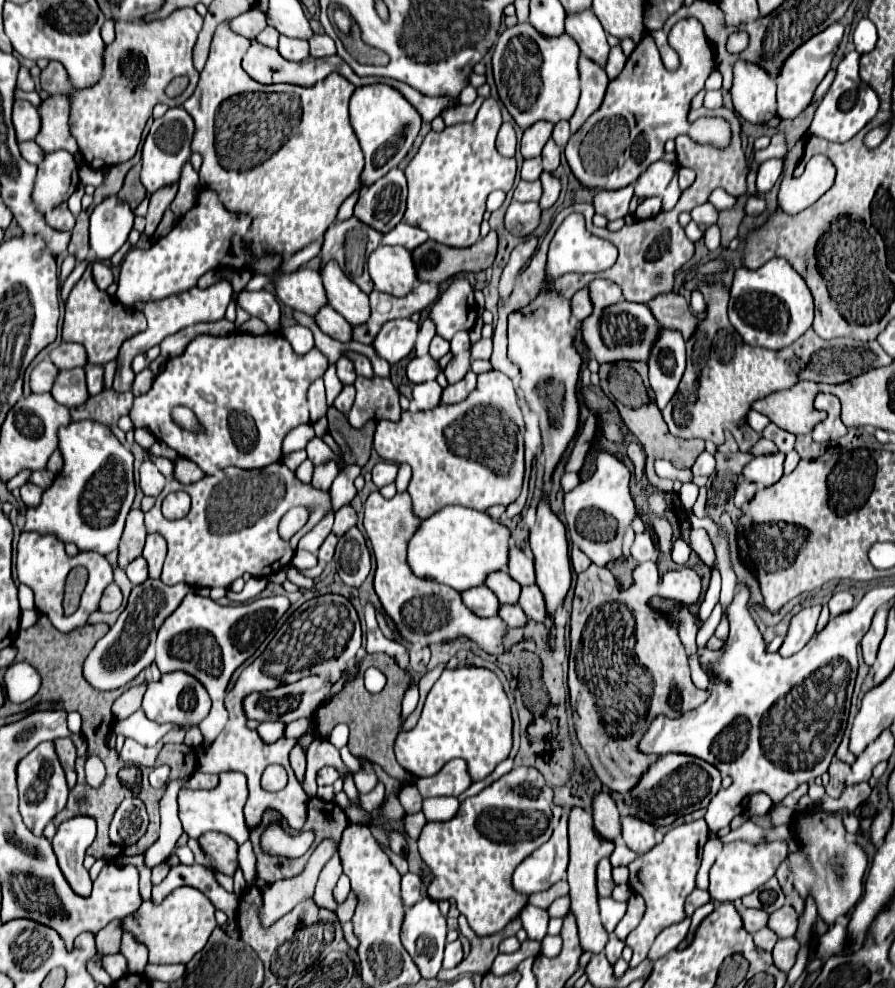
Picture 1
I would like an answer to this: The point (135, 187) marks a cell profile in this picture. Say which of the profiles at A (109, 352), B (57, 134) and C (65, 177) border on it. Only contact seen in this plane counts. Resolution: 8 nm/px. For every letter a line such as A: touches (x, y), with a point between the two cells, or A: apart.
A: apart
B: apart
C: apart

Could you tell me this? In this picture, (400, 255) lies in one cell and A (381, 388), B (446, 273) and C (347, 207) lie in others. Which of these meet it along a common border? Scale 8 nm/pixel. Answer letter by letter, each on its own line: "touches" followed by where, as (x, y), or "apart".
A: apart
B: touches (415, 265)
C: apart

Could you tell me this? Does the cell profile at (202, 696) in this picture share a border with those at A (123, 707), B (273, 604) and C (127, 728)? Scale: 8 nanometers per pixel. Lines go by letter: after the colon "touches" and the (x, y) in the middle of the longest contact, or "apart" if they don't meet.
A: touches (143, 694)
B: touches (197, 680)
C: touches (155, 721)

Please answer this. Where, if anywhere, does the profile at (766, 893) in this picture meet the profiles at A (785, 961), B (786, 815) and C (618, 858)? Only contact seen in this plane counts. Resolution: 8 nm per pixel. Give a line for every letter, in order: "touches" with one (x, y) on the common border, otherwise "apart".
A: apart
B: apart
C: apart

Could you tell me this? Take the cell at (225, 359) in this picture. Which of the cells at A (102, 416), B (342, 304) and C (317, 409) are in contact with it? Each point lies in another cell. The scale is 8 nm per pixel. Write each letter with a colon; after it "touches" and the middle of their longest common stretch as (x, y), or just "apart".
A: touches (132, 406)
B: apart
C: touches (307, 398)

